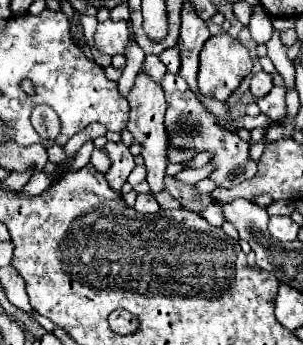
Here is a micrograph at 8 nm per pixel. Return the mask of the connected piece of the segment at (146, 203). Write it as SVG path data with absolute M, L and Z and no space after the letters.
M140 193L138 199L136 199L134 209L136 209L138 213L156 213L156 211L160 209L160 205L156 203L156 199L154 199L152 193Z

